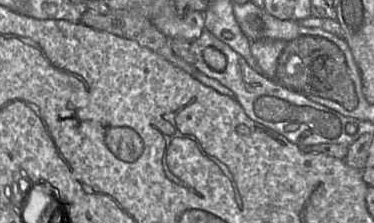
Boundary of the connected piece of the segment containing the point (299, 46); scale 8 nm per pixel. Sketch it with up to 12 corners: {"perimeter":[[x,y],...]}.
{"perimeter":[[323,37],[251,42],[290,90],[358,105],[343,51]]}

